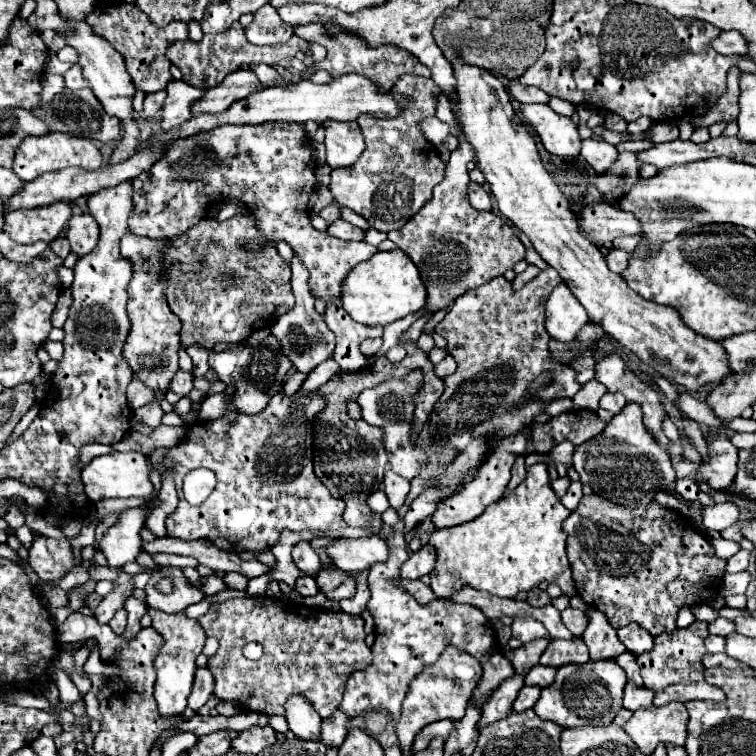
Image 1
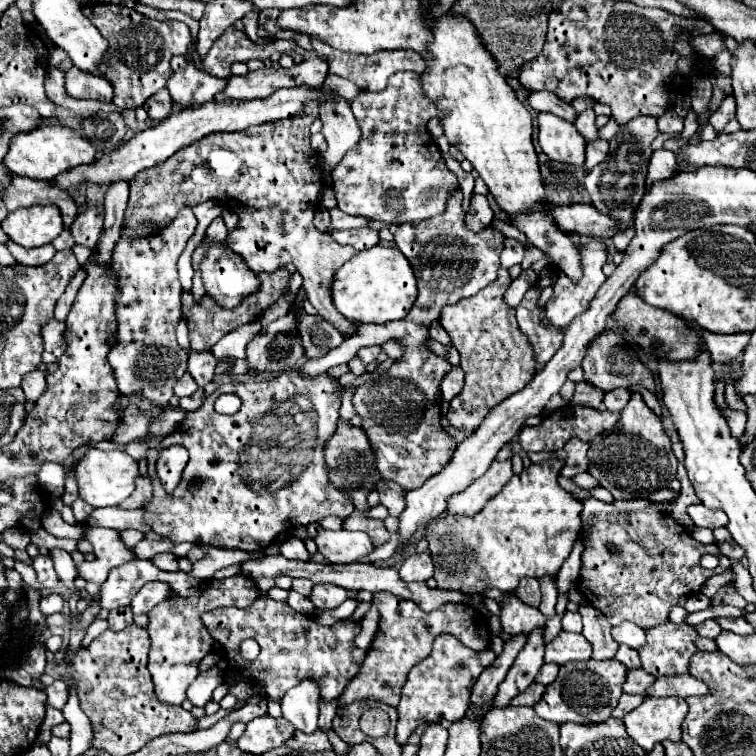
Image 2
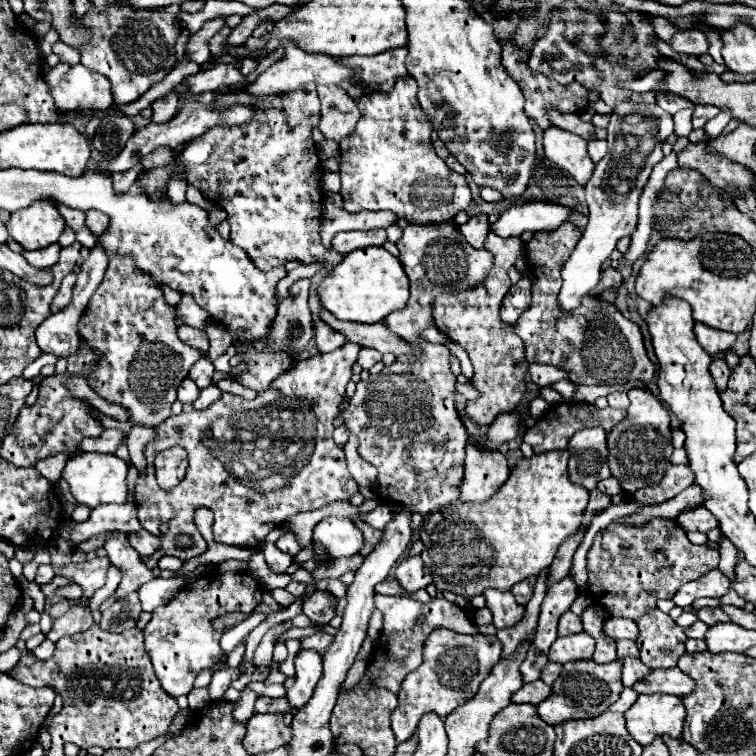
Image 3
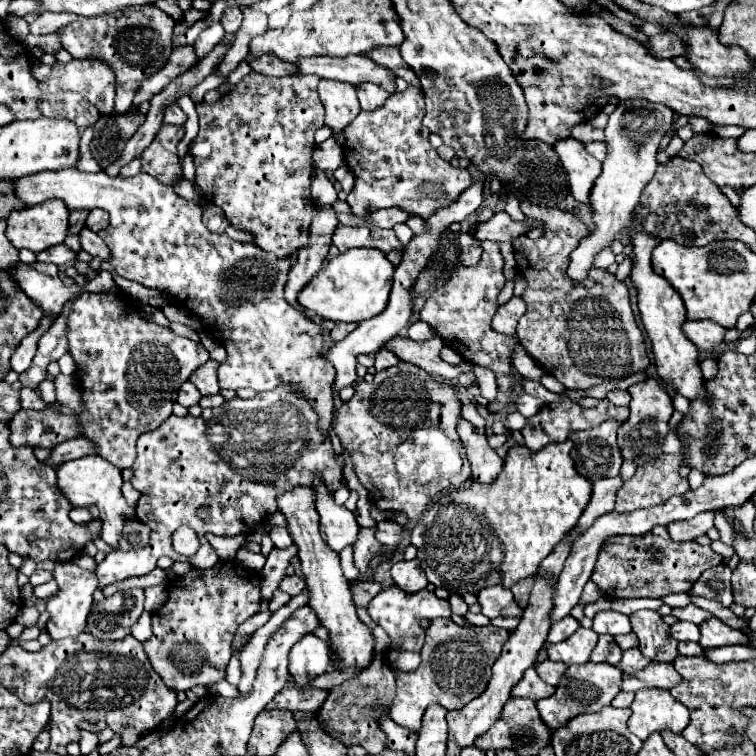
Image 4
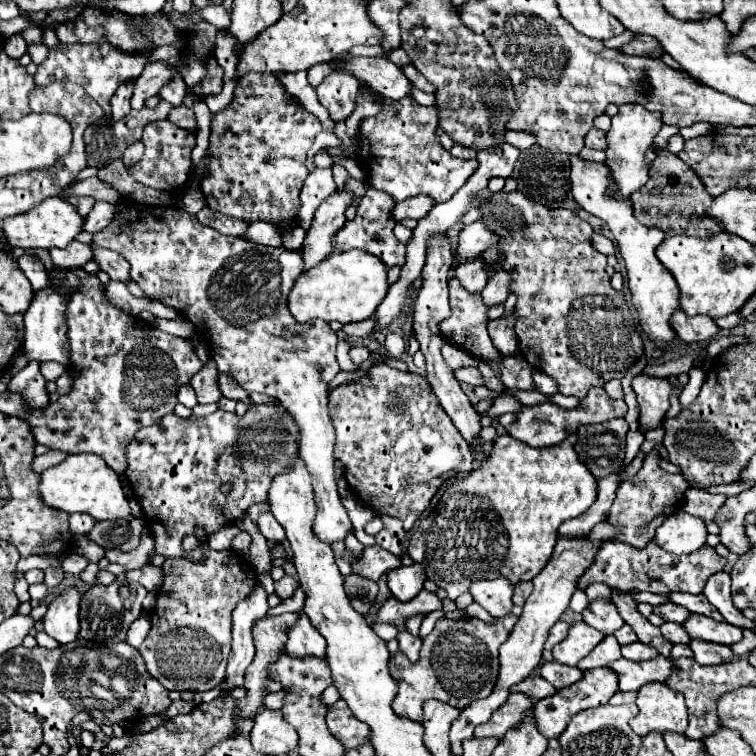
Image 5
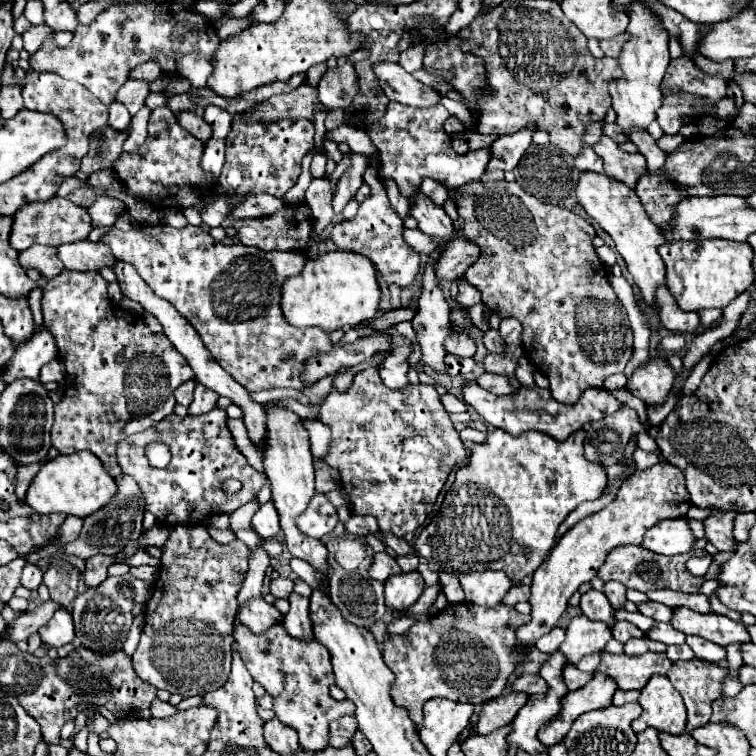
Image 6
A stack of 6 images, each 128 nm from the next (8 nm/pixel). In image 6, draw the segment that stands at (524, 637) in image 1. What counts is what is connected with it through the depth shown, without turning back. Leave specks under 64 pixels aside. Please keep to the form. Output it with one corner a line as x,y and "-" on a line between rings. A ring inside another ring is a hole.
494,570
468,572
460,574
458,578
466,594
466,602
480,604
486,608
494,608
496,604
500,604
510,588
508,576
504,572
494,572

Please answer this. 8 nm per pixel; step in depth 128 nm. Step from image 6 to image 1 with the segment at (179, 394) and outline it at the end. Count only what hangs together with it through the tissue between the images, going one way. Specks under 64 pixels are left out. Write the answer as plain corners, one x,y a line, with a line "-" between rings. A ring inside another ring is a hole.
178,370
172,384
170,384
170,390
176,392
178,396
186,396
190,394
190,390
194,388
194,378
190,372
184,372
184,370

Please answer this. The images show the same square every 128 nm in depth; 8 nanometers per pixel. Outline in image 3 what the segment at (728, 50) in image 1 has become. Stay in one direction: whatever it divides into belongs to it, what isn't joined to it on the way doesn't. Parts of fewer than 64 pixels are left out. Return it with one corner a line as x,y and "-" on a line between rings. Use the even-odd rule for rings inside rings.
684,30
684,32
676,32
670,40
670,46
676,52
682,54
690,54
690,56
700,56
704,52
708,52
708,40
704,36
704,32
700,30

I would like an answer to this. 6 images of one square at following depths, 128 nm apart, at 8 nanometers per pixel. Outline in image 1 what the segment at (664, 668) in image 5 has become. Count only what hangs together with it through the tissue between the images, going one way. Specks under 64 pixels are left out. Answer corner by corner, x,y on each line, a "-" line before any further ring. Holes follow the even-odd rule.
700,680
700,682
678,682
678,684
666,686
664,690
656,692
654,704
664,706
668,702
690,702
690,700
720,702
722,698
724,698
724,692
720,692
720,688
710,686
708,682

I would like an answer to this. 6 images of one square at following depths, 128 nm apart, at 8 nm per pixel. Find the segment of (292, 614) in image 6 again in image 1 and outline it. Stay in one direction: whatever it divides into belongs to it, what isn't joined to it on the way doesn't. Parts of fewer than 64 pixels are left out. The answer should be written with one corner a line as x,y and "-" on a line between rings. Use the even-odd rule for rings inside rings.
290,696
284,704
286,708
286,720
290,730
304,738
304,740
316,740
320,736
320,714
314,710
312,704
304,696

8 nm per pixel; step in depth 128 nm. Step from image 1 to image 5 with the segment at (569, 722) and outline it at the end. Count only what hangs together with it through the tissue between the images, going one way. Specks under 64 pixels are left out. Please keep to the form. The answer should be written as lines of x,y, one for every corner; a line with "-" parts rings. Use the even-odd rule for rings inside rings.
594,668
594,670
588,670
584,672
584,678
564,690
558,690
554,696
550,698
542,698
538,700
536,704
536,724
538,724
538,730
542,736
546,738
558,738
570,718
582,710
588,710
588,708
598,708
598,706
604,706
608,704
608,700
616,694
618,690
618,680
616,680
616,674
610,670
610,668

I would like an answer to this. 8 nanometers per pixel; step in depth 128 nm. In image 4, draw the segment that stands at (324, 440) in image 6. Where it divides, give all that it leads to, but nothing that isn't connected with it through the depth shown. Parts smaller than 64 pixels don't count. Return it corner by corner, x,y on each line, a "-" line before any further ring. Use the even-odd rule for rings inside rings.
64,168
58,172
40,172
38,176
24,176
16,180
16,194
26,206
36,206
46,200
58,198
70,210
94,210
102,208
110,212
111,223
98,235
112,250
110,266
128,280
134,280
146,288
154,288
172,298
172,302
184,306
194,318
210,332
226,350
228,358
218,368
220,388
252,388
256,392
274,390
278,384
288,384
302,392
312,402
318,414
320,432
330,438
328,428
332,422
332,382
336,378
334,366
322,356
322,328
314,320
306,318
300,310
290,306
284,298
284,284
288,270
292,268
290,258
278,258
272,252
264,252
256,244
236,242
226,234
214,234
202,224
202,208
196,202
184,200
174,194
172,186
158,182
148,174
136,174
132,178
110,178
106,172
84,174
76,168
-
314,476
312,488
316,492
316,510
320,514
320,534
324,542
336,552
348,544
354,544
360,530
354,514
346,506
334,502
332,490
322,478

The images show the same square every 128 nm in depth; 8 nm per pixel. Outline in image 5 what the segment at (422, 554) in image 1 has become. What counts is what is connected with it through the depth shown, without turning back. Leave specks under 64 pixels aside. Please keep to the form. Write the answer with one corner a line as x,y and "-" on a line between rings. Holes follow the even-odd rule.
412,564
412,566
400,566
386,576
388,588
396,600
408,602
412,600
420,590
426,580
424,566
422,564

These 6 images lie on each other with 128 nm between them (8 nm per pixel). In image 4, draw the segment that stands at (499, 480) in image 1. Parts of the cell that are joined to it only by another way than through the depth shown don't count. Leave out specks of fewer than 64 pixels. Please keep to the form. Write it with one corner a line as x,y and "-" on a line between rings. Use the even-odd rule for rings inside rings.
466,418
458,420
458,434
466,448
466,456
472,464
472,478
484,484
496,480
502,468
502,458
496,454
496,450
488,446
486,436
478,434
476,428

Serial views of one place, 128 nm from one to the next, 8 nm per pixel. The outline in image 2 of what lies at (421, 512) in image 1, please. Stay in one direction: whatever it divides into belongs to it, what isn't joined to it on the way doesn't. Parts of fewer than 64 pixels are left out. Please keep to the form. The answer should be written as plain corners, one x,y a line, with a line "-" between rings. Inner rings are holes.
399,533
391,534
389,541
386,542
384,546
374,548
374,552
370,552
370,556
364,556
362,560
356,560
356,562
362,562
362,564
374,564
374,562
378,562
378,560
388,560
388,558
395,553
399,540

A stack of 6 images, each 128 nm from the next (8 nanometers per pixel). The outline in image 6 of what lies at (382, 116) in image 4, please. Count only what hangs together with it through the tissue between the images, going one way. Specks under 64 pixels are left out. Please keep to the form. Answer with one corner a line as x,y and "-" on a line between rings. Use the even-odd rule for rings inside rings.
390,102
384,118
368,128
368,136
372,136
372,142
382,156
382,170
386,170
386,166
392,162
392,178
398,182
402,196
412,196
412,188
418,188
424,176
436,176
436,180
444,180
448,188
482,178
492,154
490,146
456,154
450,148
452,138
444,132
446,118
448,110
442,104
440,108
408,108
404,104

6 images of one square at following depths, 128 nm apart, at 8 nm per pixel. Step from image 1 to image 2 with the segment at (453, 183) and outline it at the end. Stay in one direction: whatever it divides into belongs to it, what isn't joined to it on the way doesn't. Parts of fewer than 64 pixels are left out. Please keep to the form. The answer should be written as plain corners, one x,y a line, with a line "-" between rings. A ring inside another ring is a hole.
457,188
448,198
444,214
396,228
394,242
412,266
418,282
418,298
404,320
376,326
362,324
358,332
372,334
376,340
398,340
406,350
382,376
368,380
354,392
354,408
356,414
362,416
362,430
376,454
376,470
384,480
402,486
404,492
420,488
430,476
440,472
456,450
456,440
448,436
440,424
440,382
452,366
428,348
428,326
438,320
442,306
470,298
496,280
500,268
504,234
492,226
478,234
468,232
468,228
464,228
463,200
463,193

